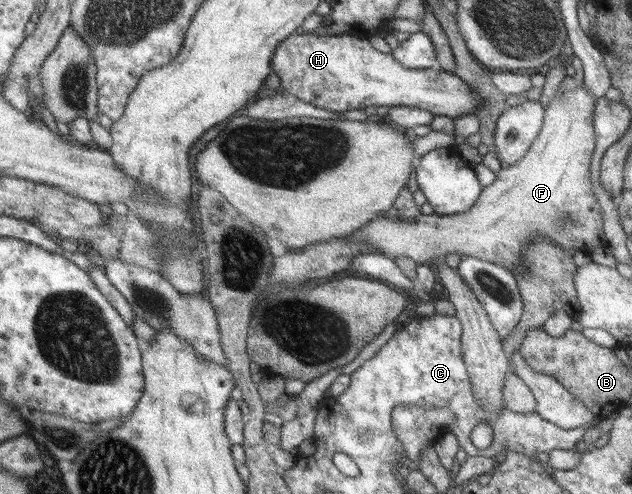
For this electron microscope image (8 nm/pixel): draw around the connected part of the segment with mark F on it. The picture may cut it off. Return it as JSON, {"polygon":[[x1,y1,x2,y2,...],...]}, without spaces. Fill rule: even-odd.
{"polygon":[[585,84,571,90,559,88,545,110,543,130,533,146,517,164,503,166,497,172,496,180,491,186,483,187,482,194,470,210,457,215,420,212,413,221,380,216,347,238,367,242,388,259,408,256,418,264,431,267,436,259,446,254,459,254,491,261,514,272,523,250,537,236,553,240,568,252,580,250,590,256,599,246,605,246,602,218,578,218,600,216,598,202,592,202,594,186,590,186,590,160,596,138,592,128,594,100]]}

